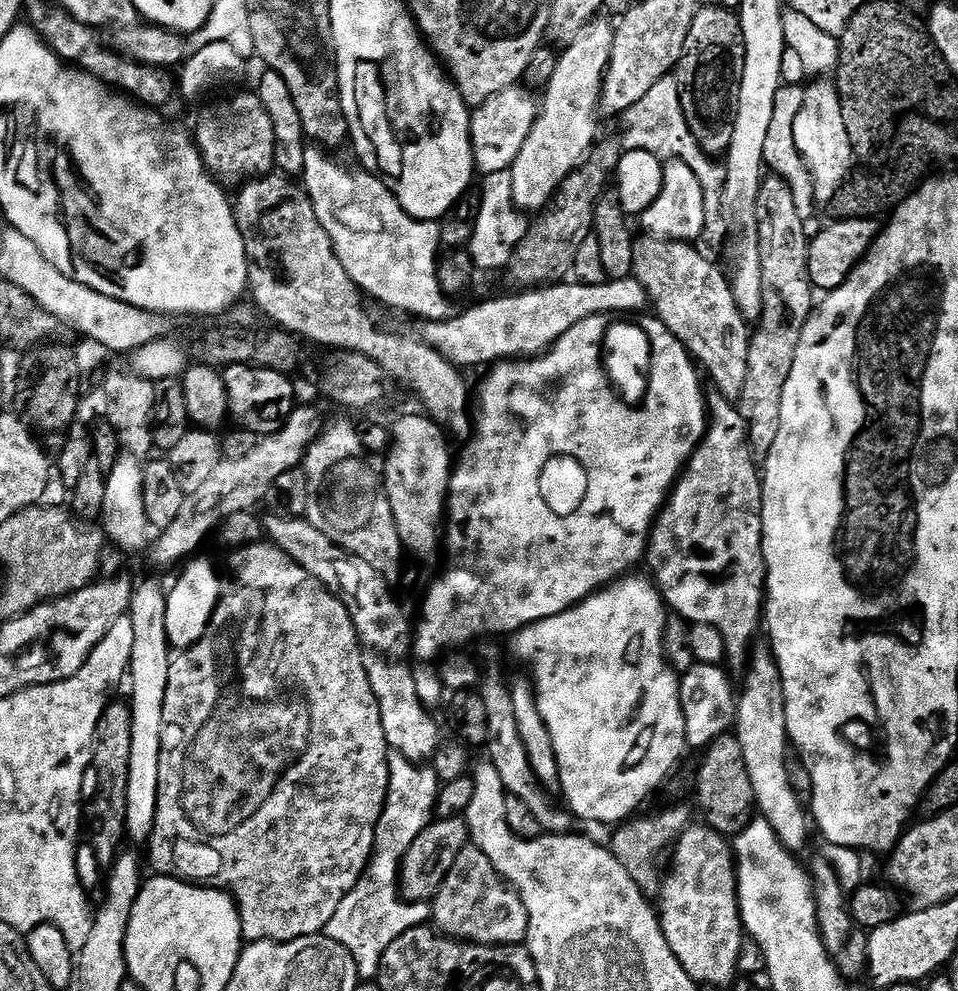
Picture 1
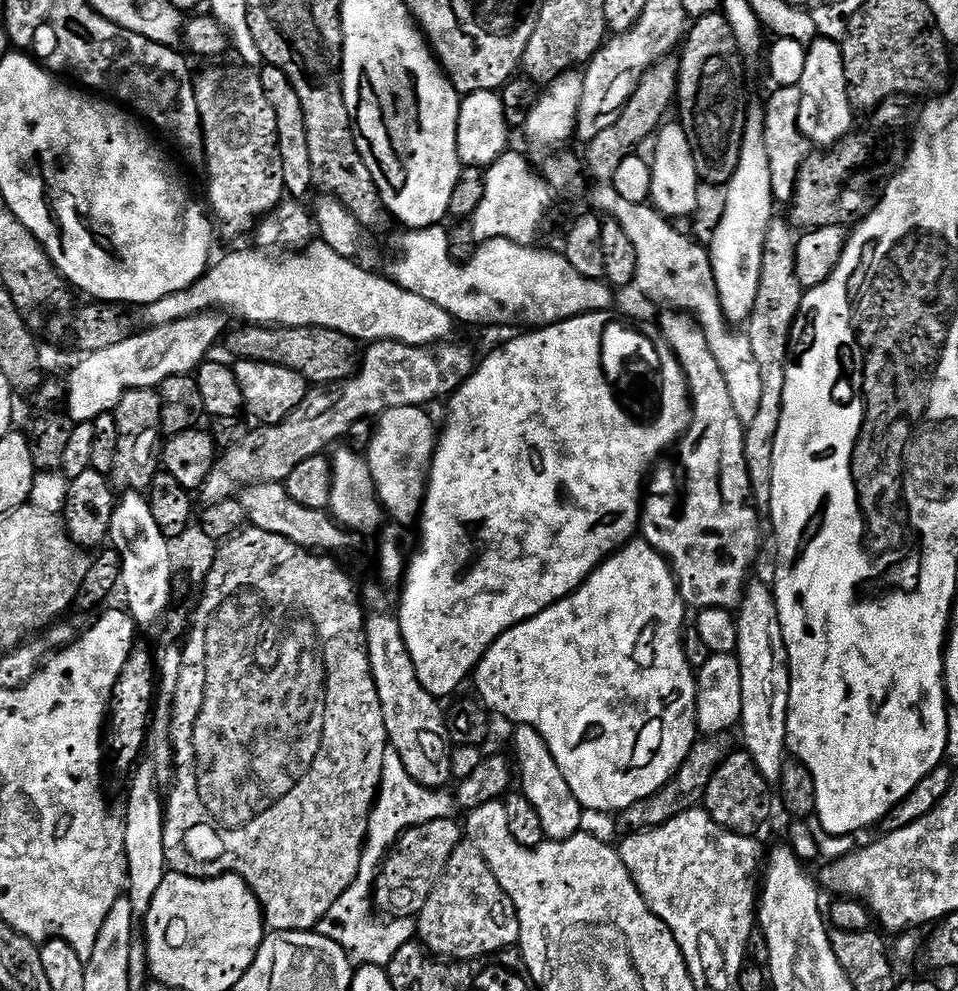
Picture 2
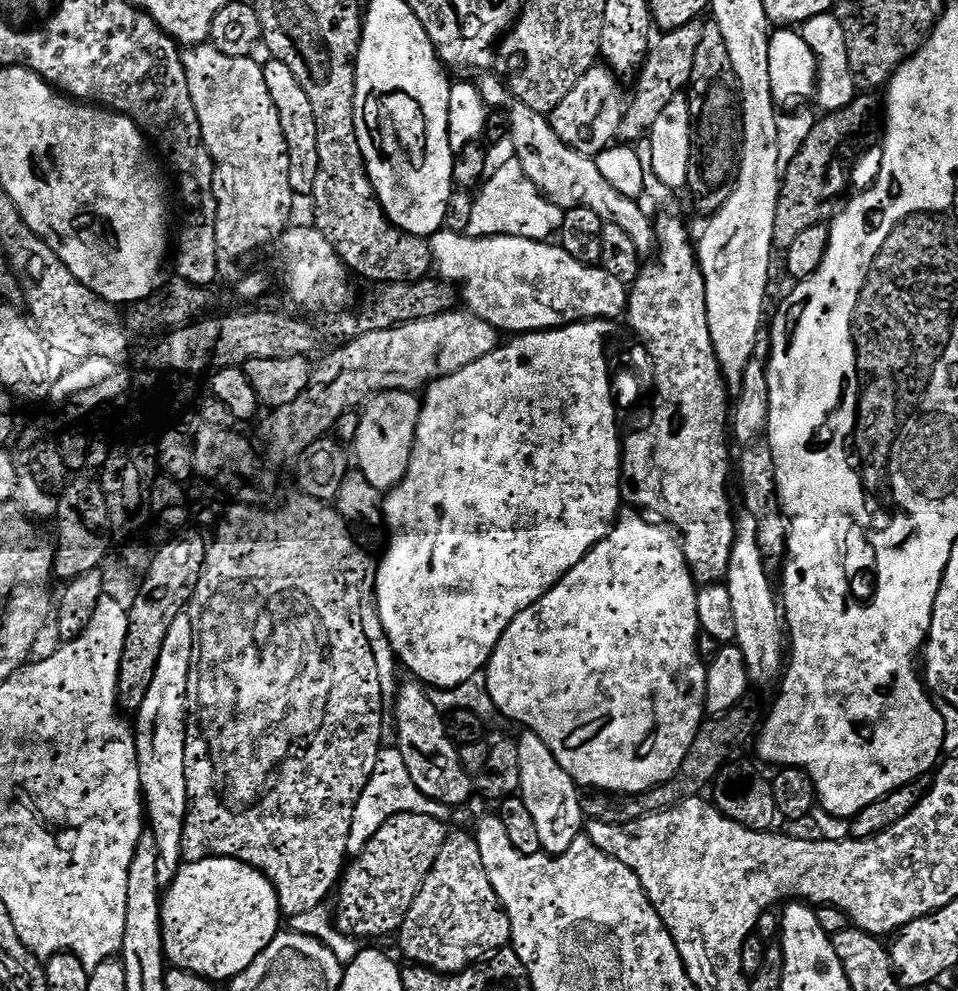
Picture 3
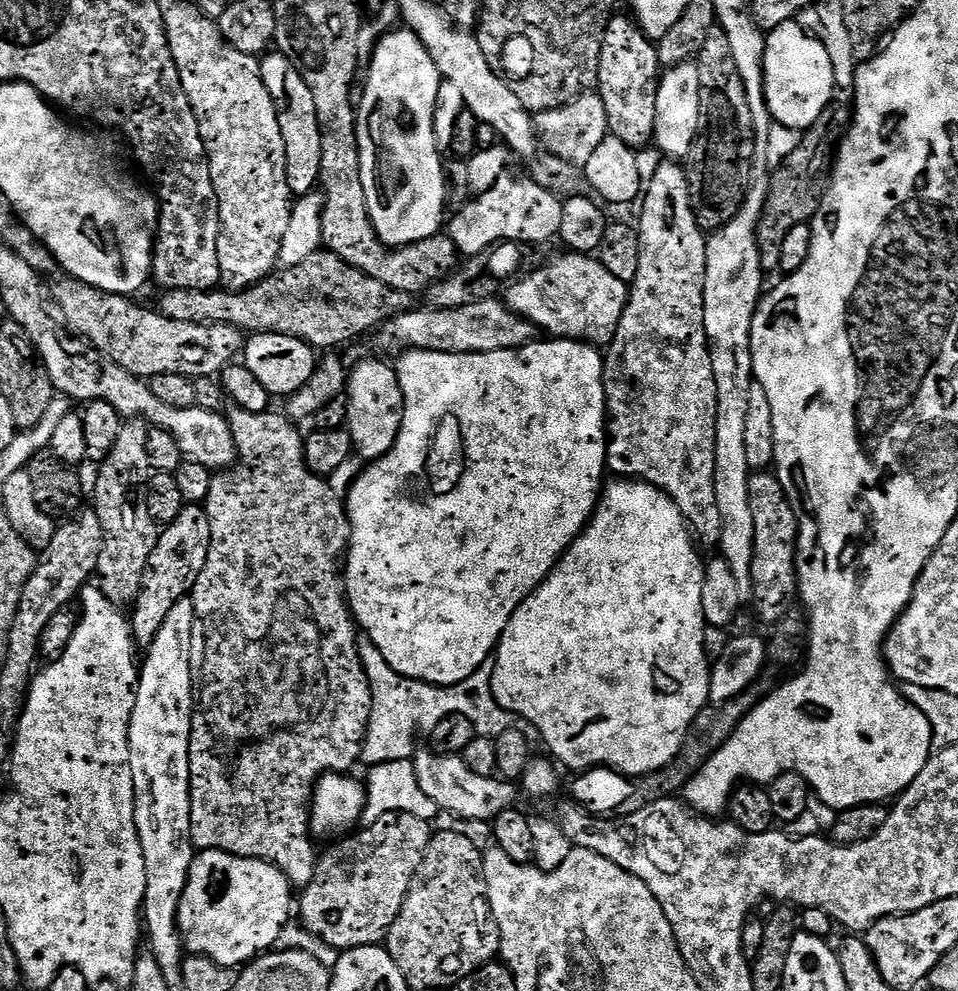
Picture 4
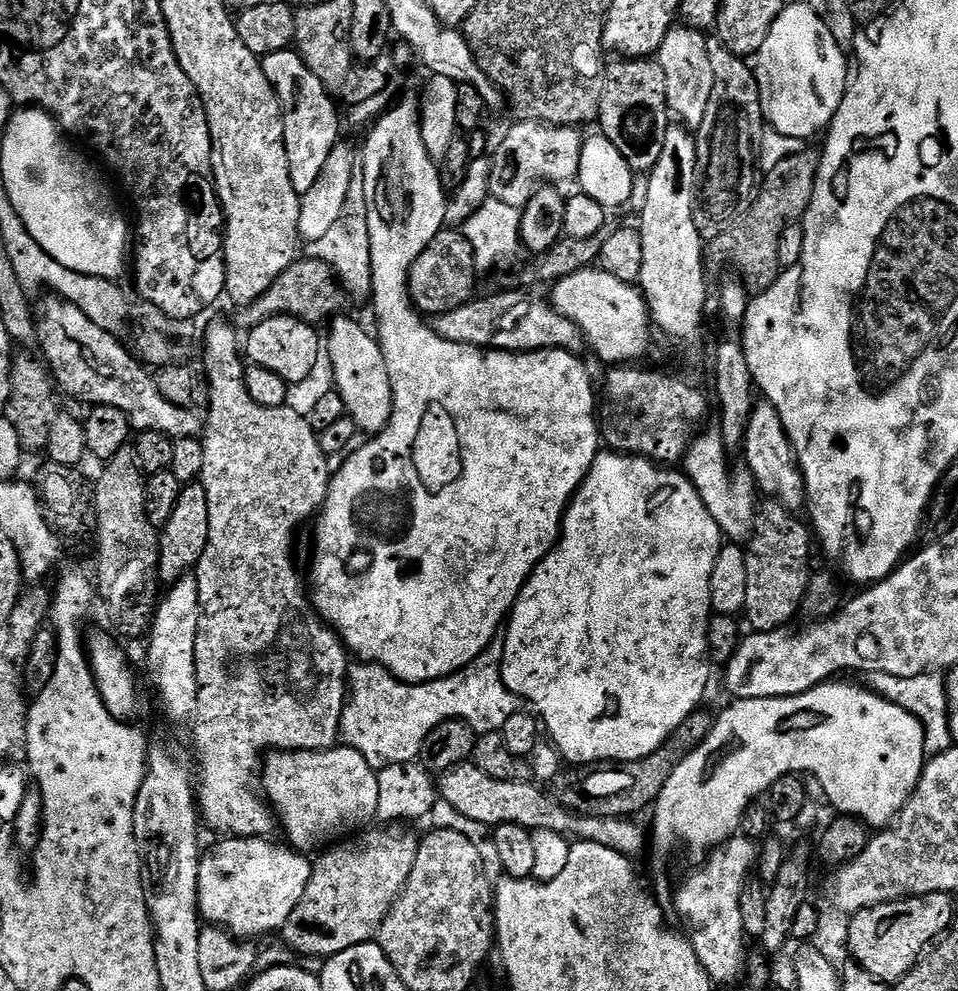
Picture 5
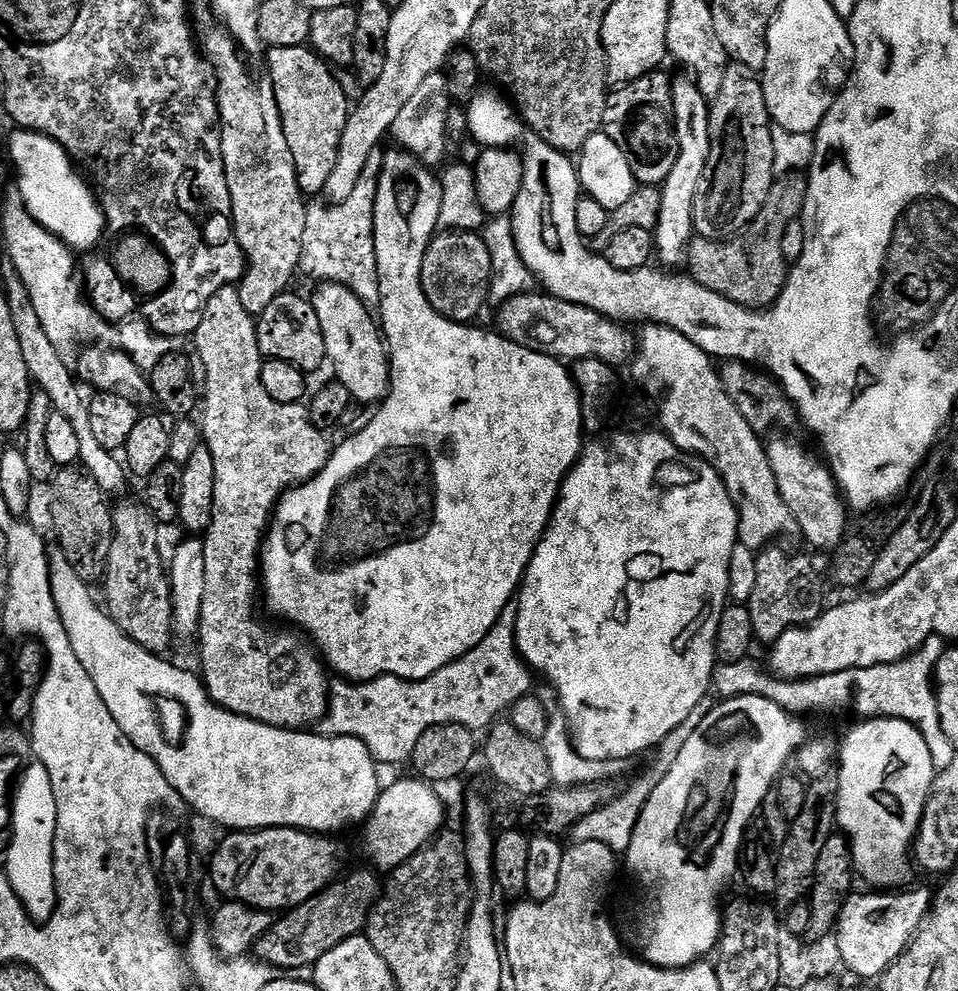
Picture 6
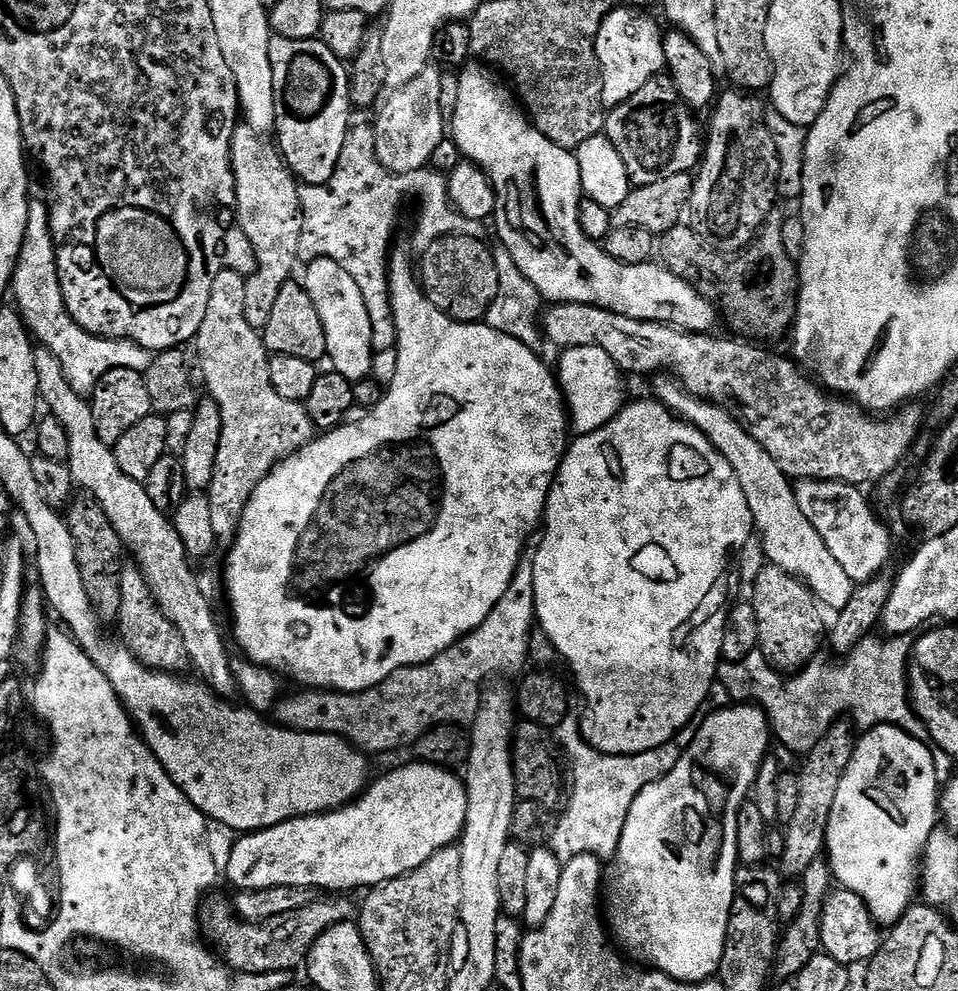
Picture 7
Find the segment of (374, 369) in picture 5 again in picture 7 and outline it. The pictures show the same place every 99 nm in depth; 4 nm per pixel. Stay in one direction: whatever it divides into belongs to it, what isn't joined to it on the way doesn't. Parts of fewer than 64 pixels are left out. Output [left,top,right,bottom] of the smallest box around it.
[304,257,374,382]

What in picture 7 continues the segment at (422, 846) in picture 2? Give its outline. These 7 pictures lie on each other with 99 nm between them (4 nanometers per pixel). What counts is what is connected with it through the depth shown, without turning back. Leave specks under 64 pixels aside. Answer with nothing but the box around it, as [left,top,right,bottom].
[198,895,354,974]

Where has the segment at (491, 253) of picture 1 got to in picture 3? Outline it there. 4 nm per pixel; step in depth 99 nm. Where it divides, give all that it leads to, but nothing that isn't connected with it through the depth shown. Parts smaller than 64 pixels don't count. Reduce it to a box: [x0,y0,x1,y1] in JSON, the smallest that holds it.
[467,160,565,242]

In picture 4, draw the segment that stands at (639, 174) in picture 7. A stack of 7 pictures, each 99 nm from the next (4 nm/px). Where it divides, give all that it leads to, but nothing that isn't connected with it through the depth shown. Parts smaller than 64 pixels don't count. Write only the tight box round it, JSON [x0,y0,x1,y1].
[596,15,662,150]

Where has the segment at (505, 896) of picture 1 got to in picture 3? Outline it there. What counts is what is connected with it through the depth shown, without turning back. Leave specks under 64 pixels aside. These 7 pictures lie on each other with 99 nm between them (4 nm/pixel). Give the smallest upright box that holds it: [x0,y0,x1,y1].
[398,831,511,974]

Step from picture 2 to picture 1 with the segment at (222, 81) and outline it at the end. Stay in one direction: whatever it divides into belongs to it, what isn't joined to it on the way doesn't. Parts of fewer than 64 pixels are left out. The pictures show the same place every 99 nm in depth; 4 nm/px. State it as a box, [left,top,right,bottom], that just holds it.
[194,91,276,186]

